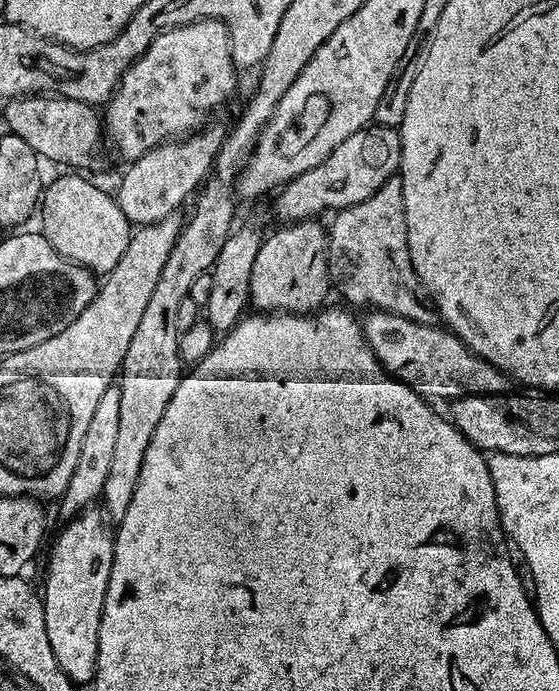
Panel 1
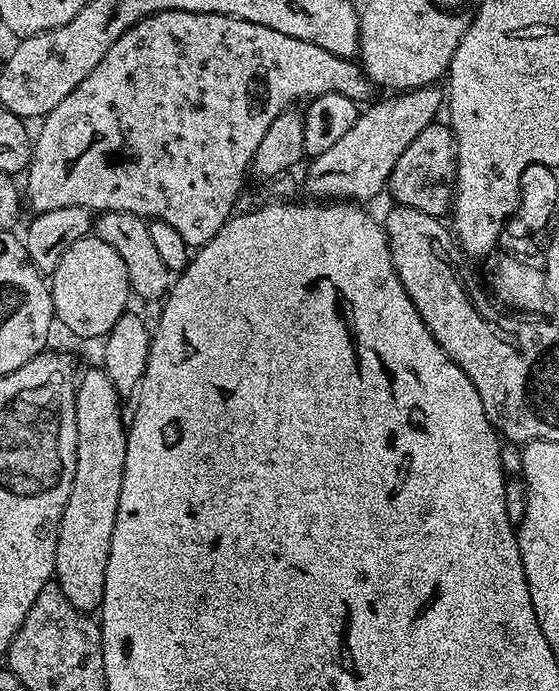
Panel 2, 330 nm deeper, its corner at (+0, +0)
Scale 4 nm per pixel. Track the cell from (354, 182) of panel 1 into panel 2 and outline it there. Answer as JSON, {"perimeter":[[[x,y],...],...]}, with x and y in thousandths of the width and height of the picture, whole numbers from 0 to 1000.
{"perimeter":[[[776,177],[719,217],[712,234],[705,234],[705,246],[694,253],[691,272],[696,279],[701,276],[710,297],[787,315],[807,302],[814,253],[816,201],[800,178]]]}

